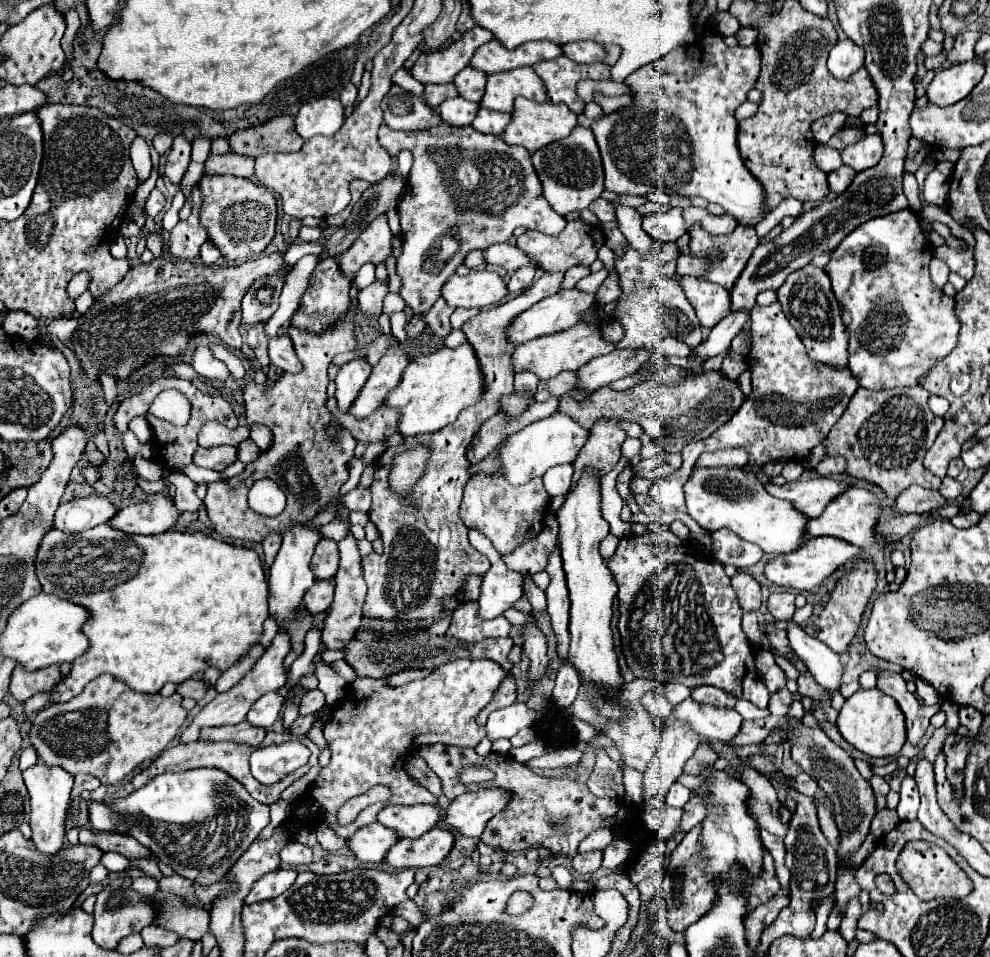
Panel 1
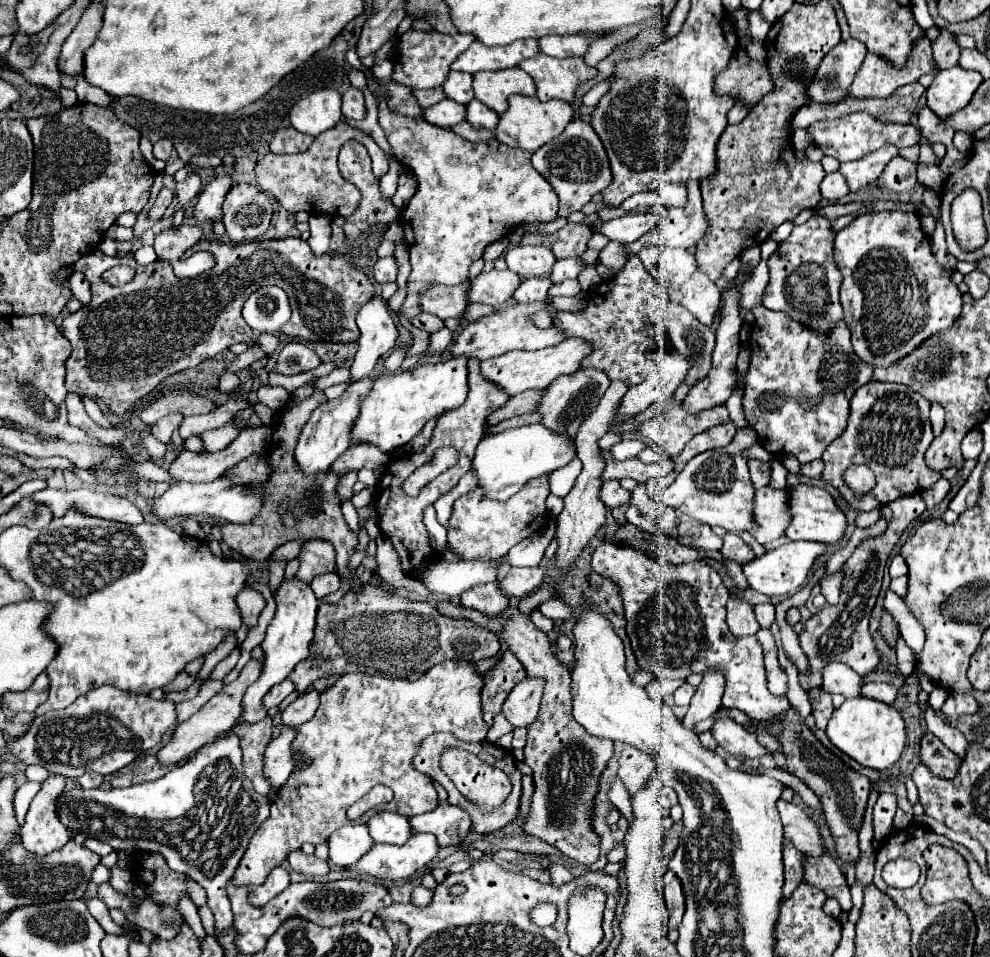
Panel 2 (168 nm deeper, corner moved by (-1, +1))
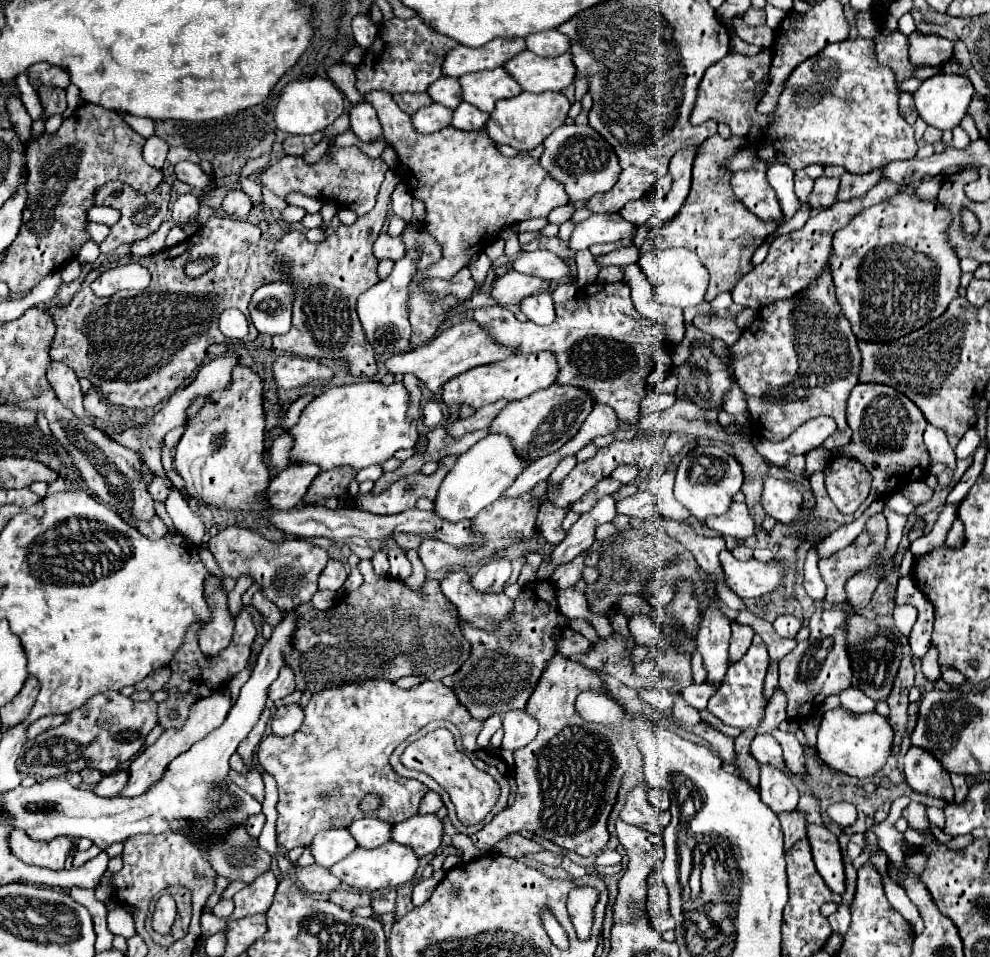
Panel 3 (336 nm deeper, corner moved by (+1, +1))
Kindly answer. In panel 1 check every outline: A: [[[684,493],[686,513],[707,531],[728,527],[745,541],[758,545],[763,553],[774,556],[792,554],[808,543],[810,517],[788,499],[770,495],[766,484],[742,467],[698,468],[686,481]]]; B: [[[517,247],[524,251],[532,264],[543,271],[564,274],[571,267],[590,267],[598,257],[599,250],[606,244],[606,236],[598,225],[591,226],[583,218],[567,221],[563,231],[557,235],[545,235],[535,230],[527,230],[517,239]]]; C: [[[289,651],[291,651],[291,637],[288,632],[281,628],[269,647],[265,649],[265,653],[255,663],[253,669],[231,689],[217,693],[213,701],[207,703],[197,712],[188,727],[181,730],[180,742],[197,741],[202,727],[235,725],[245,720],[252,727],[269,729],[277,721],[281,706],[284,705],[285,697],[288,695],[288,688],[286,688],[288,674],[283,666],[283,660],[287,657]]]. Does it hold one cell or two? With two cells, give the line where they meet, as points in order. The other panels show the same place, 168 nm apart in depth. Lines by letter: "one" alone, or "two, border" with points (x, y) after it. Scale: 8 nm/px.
A: one
B: one
C: two, border (285, 687), (283, 686), (278, 690), (263, 694), (250, 707), (245, 715), (246, 719)

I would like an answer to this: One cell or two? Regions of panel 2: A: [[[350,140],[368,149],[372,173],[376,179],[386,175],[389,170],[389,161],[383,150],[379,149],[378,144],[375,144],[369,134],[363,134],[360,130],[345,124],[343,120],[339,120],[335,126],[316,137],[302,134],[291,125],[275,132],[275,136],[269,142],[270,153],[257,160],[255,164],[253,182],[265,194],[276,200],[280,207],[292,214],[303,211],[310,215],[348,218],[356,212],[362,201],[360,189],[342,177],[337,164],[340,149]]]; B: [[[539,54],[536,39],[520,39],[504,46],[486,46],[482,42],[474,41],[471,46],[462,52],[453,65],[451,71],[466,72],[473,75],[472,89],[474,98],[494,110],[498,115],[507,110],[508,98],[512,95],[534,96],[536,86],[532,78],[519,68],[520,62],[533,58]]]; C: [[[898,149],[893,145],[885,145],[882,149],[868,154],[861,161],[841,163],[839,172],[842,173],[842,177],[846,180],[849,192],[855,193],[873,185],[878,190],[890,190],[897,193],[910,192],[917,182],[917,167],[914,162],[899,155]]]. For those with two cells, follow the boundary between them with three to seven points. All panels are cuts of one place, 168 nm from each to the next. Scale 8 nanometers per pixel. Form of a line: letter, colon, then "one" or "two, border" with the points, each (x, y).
A: two, border (315, 137), (308, 149), (298, 153), (281, 154), (270, 151)
B: two, border (518, 66), (515, 65), (497, 70), (482, 70), (472, 74)
C: two, border (898, 155), (884, 167), (874, 184)

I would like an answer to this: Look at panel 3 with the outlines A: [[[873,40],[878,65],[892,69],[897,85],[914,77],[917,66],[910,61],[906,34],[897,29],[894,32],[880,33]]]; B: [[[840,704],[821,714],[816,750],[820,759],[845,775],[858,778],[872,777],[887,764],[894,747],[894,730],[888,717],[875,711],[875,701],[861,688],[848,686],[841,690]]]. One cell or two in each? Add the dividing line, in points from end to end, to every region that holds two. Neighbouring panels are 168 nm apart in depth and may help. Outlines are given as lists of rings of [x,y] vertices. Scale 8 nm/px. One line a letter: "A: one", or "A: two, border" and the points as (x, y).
A: one
B: two, border (840, 705), (855, 713), (874, 711)

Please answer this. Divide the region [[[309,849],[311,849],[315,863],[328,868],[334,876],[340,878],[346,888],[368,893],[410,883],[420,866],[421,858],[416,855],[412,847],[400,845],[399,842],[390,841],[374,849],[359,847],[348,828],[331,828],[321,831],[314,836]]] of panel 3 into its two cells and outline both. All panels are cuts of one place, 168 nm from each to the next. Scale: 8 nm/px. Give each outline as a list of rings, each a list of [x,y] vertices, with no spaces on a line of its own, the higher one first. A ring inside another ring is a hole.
[[[331,828],[316,834],[309,849],[317,865],[330,869],[358,847],[348,828]]]
[[[390,841],[374,849],[358,847],[356,850],[353,850],[352,854],[348,854],[346,858],[331,866],[329,870],[334,876],[340,878],[340,881],[346,888],[372,893],[382,888],[395,888],[410,883],[415,877],[414,874],[419,868],[418,866],[420,866],[420,858],[419,855],[416,855],[416,851],[413,851],[412,847]]]

